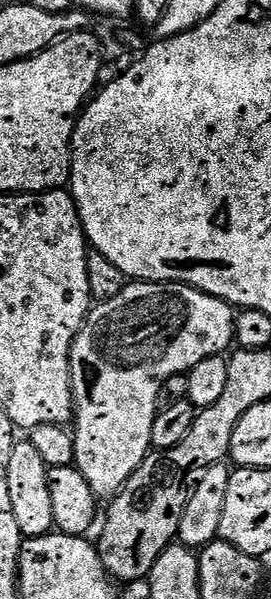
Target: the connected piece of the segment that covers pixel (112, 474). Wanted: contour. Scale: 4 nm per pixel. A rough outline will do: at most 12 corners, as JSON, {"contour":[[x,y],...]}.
{"contour":[[131,282],[71,343],[74,467],[116,496],[237,312]]}

